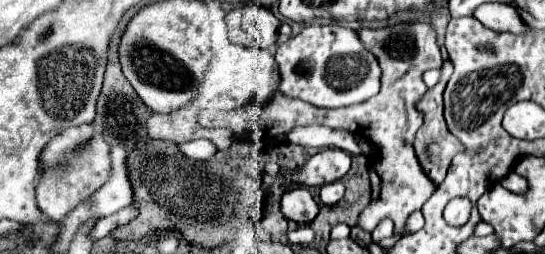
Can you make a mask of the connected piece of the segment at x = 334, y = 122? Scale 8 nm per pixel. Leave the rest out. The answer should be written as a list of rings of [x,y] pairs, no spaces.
[[[399,22],[387,28],[359,28],[357,34],[363,46],[377,58],[381,66],[383,74],[381,74],[379,94],[355,106],[325,108],[325,116],[323,116],[323,108],[315,108],[313,104],[307,104],[299,98],[291,98],[277,92],[273,98],[269,98],[269,104],[267,104],[267,106],[275,106],[279,116],[275,120],[277,126],[271,132],[271,136],[283,134],[291,130],[291,126],[295,124],[325,124],[329,128],[345,128],[359,136],[363,134],[363,138],[367,138],[369,144],[375,148],[373,150],[375,154],[371,156],[371,162],[369,162],[373,168],[371,202],[367,204],[365,210],[361,210],[357,226],[363,228],[365,232],[373,232],[383,218],[391,218],[394,222],[394,233],[406,236],[407,216],[415,210],[421,210],[421,206],[435,192],[435,186],[431,184],[431,180],[427,180],[427,176],[423,176],[423,170],[415,158],[413,138],[419,126],[423,124],[423,116],[417,110],[417,102],[427,92],[427,86],[423,84],[421,74],[429,68],[439,68],[443,62],[437,46],[437,34],[435,34],[435,28],[425,22]]]

